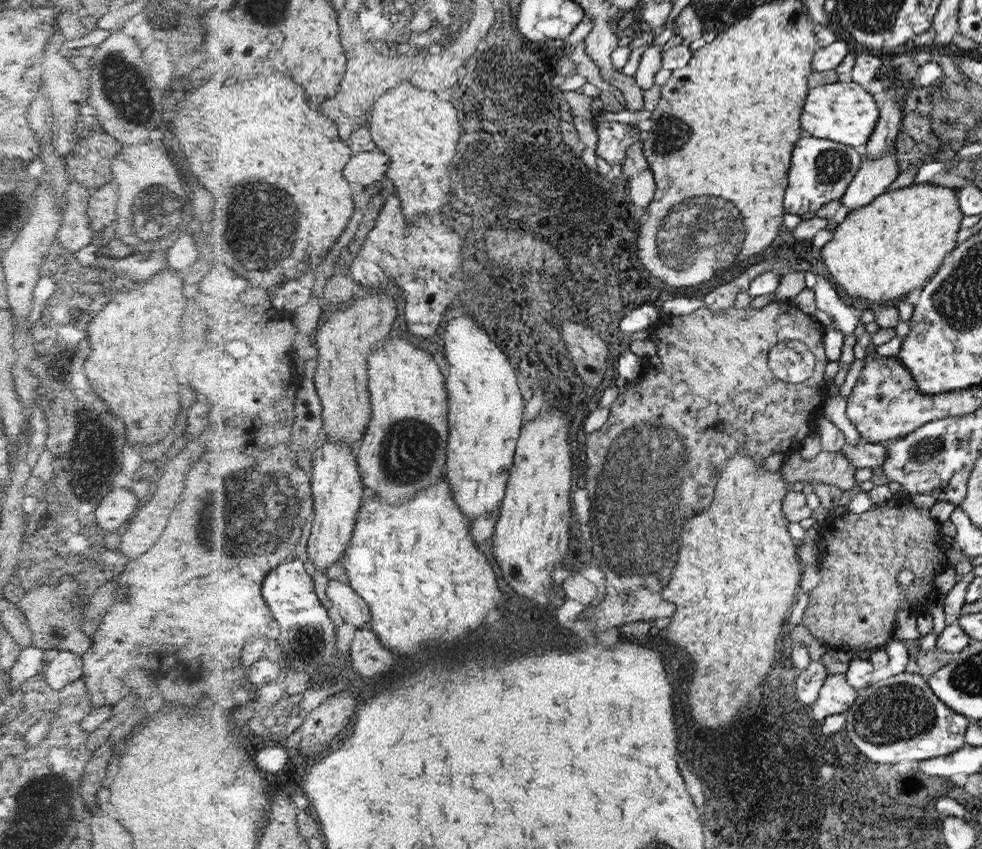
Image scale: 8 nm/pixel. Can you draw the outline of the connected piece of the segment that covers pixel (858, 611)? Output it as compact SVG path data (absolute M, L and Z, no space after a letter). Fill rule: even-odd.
M905 490L901 497L893 494L890 501L873 505L870 510L862 514L828 515L816 528L821 553L819 562L821 581L816 588L808 592L809 603L803 614L802 626L828 648L853 653L863 652L866 648L873 651L883 648L892 636L892 628L900 608L908 604L917 617L918 614L922 614L920 610L936 602L932 574L942 574L946 568L950 568L944 554L944 540L938 532L938 526L940 523L931 516L931 508L914 506L912 496ZM906 569L910 569L915 574L915 579L904 589L898 585L898 574Z

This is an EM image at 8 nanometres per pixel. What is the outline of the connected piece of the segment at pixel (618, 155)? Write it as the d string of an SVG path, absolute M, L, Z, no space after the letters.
M620 122L596 123L599 142L596 158L602 157L611 166L621 164L626 158L626 150L644 136L642 131L634 130L633 126Z

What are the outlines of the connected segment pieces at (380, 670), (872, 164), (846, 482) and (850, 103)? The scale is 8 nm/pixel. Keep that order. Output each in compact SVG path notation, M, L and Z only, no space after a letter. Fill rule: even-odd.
M372 626L356 628L354 636L352 660L358 673L366 677L382 676L394 668L394 654L382 643L381 636Z
M894 144L878 159L866 158L862 163L861 170L854 175L853 182L850 183L842 205L848 208L848 212L866 206L877 196L887 192L888 186L898 178L897 150Z
M820 451L814 459L806 461L800 453L788 455L788 460L781 465L782 477L789 484L796 482L828 484L841 491L851 492L856 483L855 466L848 462L842 451Z
M838 82L810 90L810 100L806 100L806 112L802 112L802 124L806 124L807 136L821 137L824 140L837 141L851 148L864 149L873 137L878 119L881 118L878 98L868 93L867 89L854 82Z

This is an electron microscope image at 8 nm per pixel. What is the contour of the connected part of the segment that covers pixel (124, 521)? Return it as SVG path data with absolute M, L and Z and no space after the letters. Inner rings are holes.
M113 488L111 494L100 502L95 520L100 530L115 532L123 530L137 514L139 500L130 489Z

